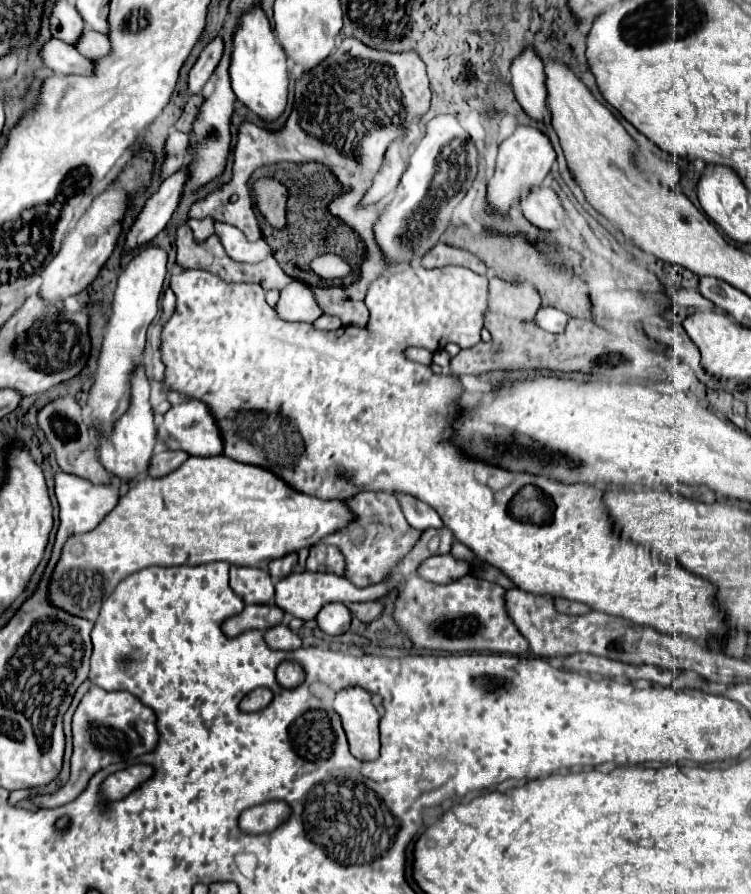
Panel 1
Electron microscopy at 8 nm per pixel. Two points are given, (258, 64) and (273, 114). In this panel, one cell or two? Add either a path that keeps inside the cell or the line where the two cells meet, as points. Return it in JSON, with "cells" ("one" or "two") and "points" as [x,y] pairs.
{"cells":"one","points":[[272,89]]}

